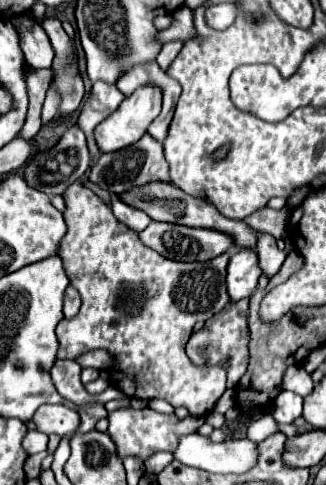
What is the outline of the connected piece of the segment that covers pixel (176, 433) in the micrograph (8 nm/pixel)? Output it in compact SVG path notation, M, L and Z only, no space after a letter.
M149 407L145 409L119 409L109 413L109 437L113 439L115 447L117 447L117 455L119 459L125 457L137 457L141 461L147 461L153 453L157 451L169 451L173 453L173 449L179 445L179 439L191 431L195 431L197 427L201 427L205 423L205 417L193 417L189 415L187 419L179 421L175 415L163 415L157 413Z

